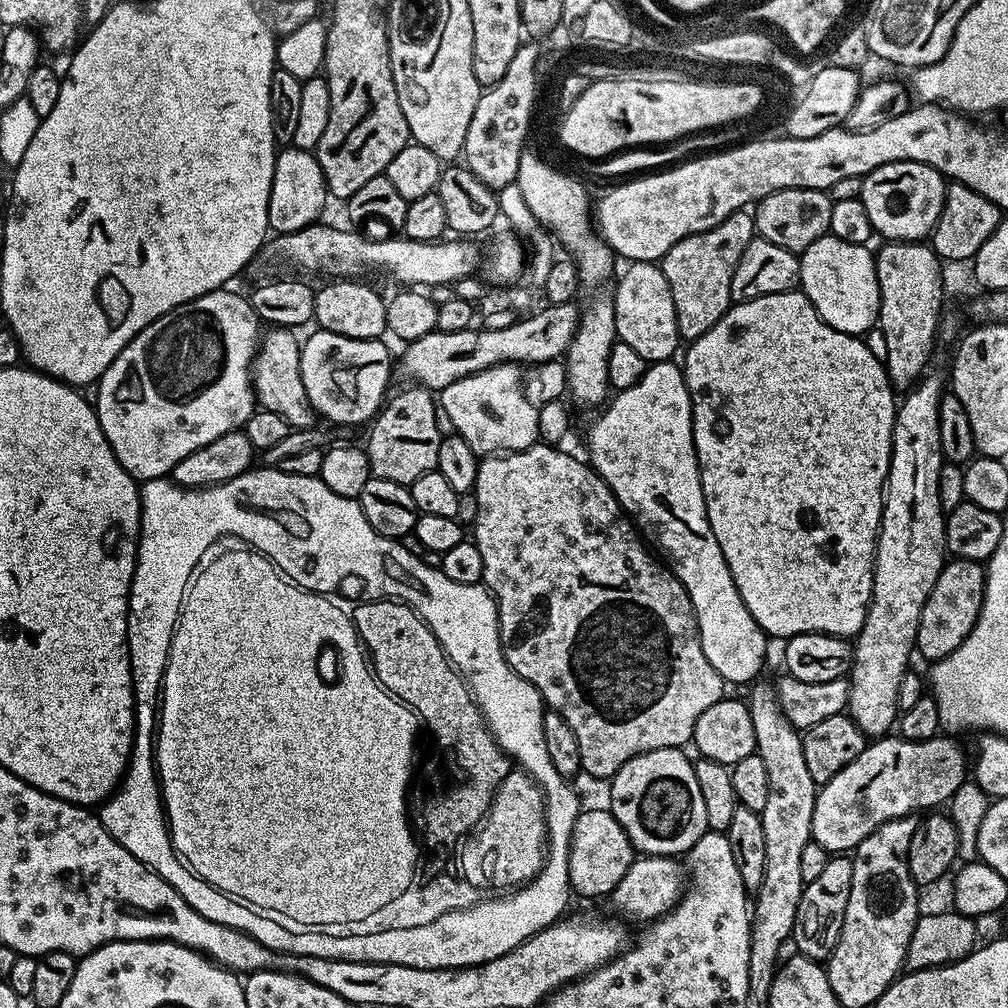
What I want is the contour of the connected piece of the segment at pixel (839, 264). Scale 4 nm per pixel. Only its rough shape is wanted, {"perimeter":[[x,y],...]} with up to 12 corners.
{"perimeter":[[831,234],[806,246],[799,287],[834,330],[880,319],[876,257]]}

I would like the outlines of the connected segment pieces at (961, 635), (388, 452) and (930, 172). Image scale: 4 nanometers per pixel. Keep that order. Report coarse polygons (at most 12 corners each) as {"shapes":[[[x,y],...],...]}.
{"shapes":[[[945,563],[915,651],[946,658],[980,617],[985,565]],[[393,391],[367,429],[375,479],[436,471],[437,397]],[[890,162],[858,197],[885,241],[931,237],[946,177]]]}

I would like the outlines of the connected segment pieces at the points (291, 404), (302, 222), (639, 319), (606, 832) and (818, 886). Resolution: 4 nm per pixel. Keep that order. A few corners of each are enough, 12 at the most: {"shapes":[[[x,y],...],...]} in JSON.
{"shapes":[[[291,328],[263,333],[252,357],[260,408],[289,429],[310,428],[301,341]],[[277,151],[268,226],[297,232],[329,200],[312,152]],[[659,263],[615,281],[617,341],[649,362],[682,344]],[[609,809],[575,820],[571,886],[611,895],[635,859]],[[836,854],[804,885],[790,937],[824,962],[838,946],[854,882]]]}

